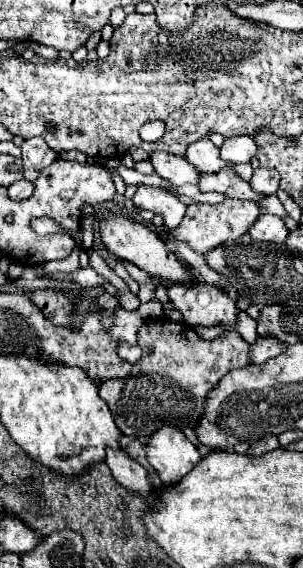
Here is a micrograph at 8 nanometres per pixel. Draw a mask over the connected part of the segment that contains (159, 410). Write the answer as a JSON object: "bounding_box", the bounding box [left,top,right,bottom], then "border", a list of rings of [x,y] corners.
{"bounding_box":[99,318,249,440],"border":[[[155,318],[155,320],[145,320],[145,324],[139,328],[139,334],[137,334],[137,336],[139,336],[139,338],[137,338],[137,340],[139,340],[139,348],[143,350],[139,362],[135,362],[135,366],[133,366],[133,368],[137,368],[137,370],[131,372],[129,376],[125,376],[125,378],[101,382],[101,384],[99,384],[99,396],[107,402],[111,414],[115,416],[115,422],[117,422],[119,430],[121,430],[125,436],[135,436],[135,438],[139,438],[139,440],[149,440],[151,434],[153,434],[155,430],[159,430],[161,426],[165,426],[165,424],[171,424],[171,426],[177,426],[177,428],[179,428],[179,424],[191,424],[191,428],[195,428],[195,426],[197,426],[195,420],[199,420],[199,414],[205,410],[205,402],[207,402],[209,390],[211,390],[229,370],[233,370],[233,368],[243,368],[243,366],[249,364],[249,344],[239,336],[239,332],[237,332],[235,328],[225,330],[225,332],[223,332],[219,338],[215,338],[215,340],[203,340],[203,338],[199,338],[199,336],[193,332],[193,328],[187,326],[187,324],[171,322],[169,318]]]}

